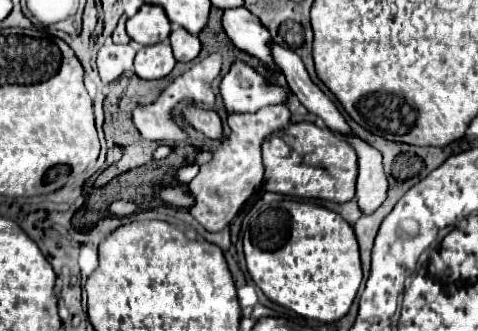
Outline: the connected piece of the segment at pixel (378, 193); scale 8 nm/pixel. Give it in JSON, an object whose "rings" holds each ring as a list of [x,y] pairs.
{"rings":[[[342,135],[342,137],[358,153],[358,165],[360,165],[358,185],[356,185],[358,205],[362,213],[372,213],[382,205],[388,191],[388,181],[382,169],[382,153],[356,135]]]}

